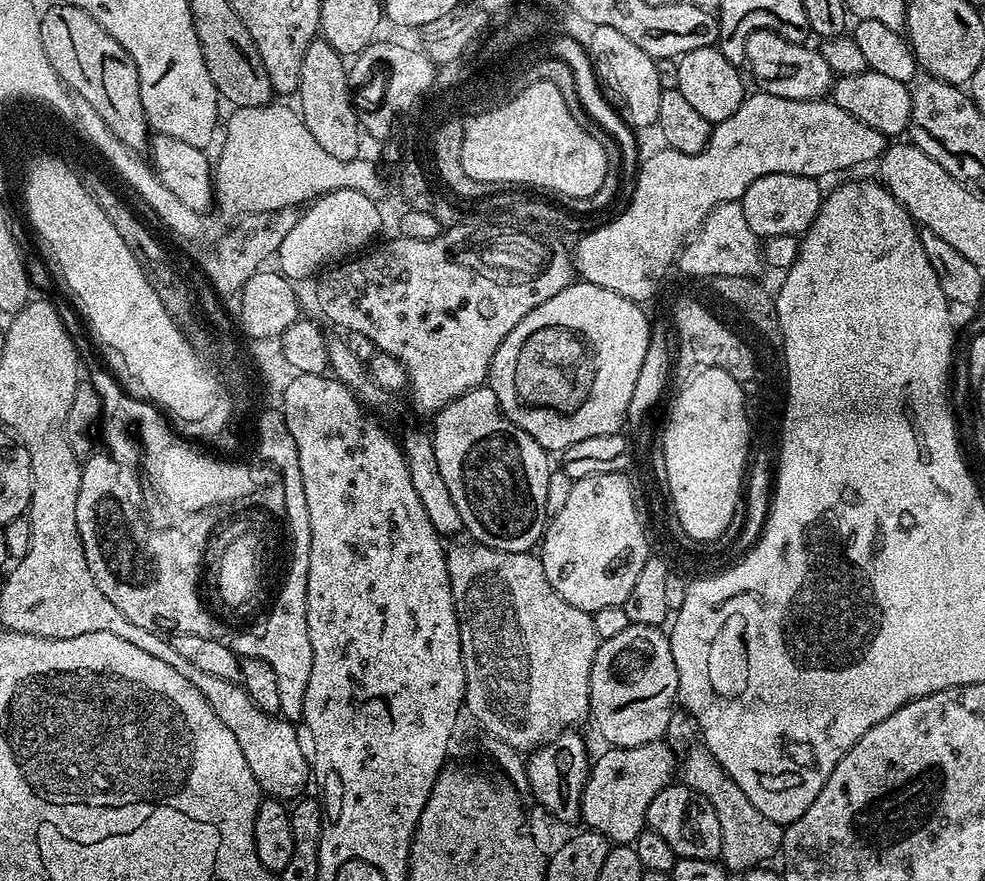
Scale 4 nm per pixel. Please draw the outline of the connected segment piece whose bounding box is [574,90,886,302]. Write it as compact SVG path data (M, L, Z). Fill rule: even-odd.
M756 90L756 93L745 95L742 106L738 106L738 110L734 110L734 114L730 114L730 118L726 118L721 124L715 125L708 139L708 144L698 154L682 154L676 152L672 148L667 147L660 154L649 158L639 165L638 171L635 173L636 193L632 196L632 205L621 214L617 220L612 220L609 224L604 224L601 228L596 228L593 232L585 231L579 237L576 248L574 244L574 268L578 273L581 281L593 284L594 286L602 286L606 290L614 290L614 294L618 294L627 300L637 302L645 302L656 292L656 287L664 280L664 275L668 272L668 267L672 268L677 263L677 257L680 255L681 249L693 236L699 232L704 225L704 220L713 212L717 204L725 204L731 200L739 202L746 194L746 186L750 186L750 182L754 182L758 178L762 178L766 174L798 174L799 176L811 176L813 178L821 178L820 176L828 176L831 172L844 172L847 168L856 168L859 164L868 164L879 161L880 156L884 153L886 147L886 137L878 130L874 130L874 126L866 126L866 122L862 122L858 118L854 118L850 114L846 114L846 110L842 110L842 106L838 106L830 98L823 100L791 100L790 98L778 98L774 94L766 94L762 90Z

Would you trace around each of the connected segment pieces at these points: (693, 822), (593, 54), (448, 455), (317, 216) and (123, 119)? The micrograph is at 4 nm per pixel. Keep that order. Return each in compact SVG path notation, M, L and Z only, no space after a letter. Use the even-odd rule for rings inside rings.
M673 782L659 792L648 807L647 827L662 834L666 842L676 851L677 857L694 858L695 860L716 860L722 846L722 826L714 806L698 790L686 787L685 784Z
M605 24L595 25L593 32L586 39L588 56L592 60L592 67L596 69L597 77L606 93L625 124L633 130L650 126L656 123L658 118L658 106L660 105L660 72L657 61L646 50L634 46L626 34L614 30L614 26Z
M487 386L472 388L465 396L453 400L435 417L436 425L430 428L434 458L438 458L438 470L450 489L450 498L462 514L464 532L475 543L485 544L507 552L526 552L539 545L549 519L546 510L546 482L550 465L549 453L526 430L522 430L500 408L494 390Z
M353 188L334 190L311 201L310 206L301 211L298 226L282 238L278 253L279 271L289 280L299 282L316 271L319 273L325 266L355 257L361 250L367 249L380 232L380 208L376 204L379 203L373 197Z
M67 2L56 4L48 13L40 16L40 33L42 34L42 50L46 50L46 58L56 75L64 81L65 85L73 93L82 95L86 101L98 110L98 115L106 122L106 125L126 144L134 149L140 150L149 143L150 129L148 119L142 110L142 98L140 97L140 87L138 86L138 70L134 62L110 38L110 34L86 10L70 6Z

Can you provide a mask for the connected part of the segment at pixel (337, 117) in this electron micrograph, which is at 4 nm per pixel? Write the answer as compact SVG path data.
M323 38L313 40L310 50L306 50L306 58L302 58L299 96L298 112L310 134L314 134L314 142L318 142L318 146L322 146L322 150L326 150L326 154L331 154L333 158L357 159L361 117L353 104L346 60Z

